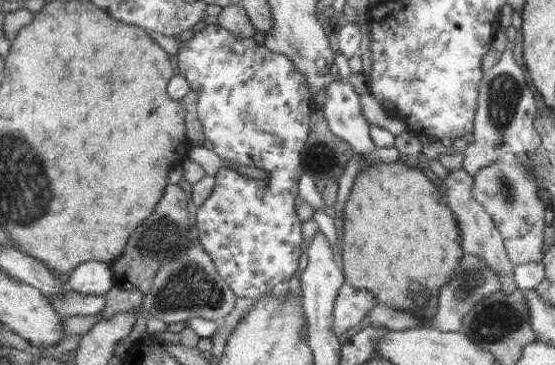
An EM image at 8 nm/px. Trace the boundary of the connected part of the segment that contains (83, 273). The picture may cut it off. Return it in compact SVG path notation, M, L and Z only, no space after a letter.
M90 260L77 265L69 274L66 287L87 295L104 295L113 285L110 263Z

